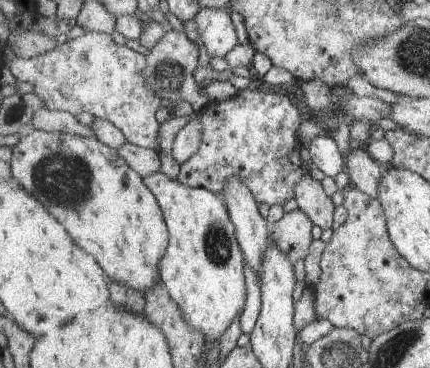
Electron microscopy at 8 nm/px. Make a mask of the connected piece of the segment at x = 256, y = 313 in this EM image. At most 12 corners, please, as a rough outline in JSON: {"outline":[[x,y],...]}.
{"outline":[[245,270],[247,303],[239,318],[242,333],[251,335],[261,315],[259,274]]}

